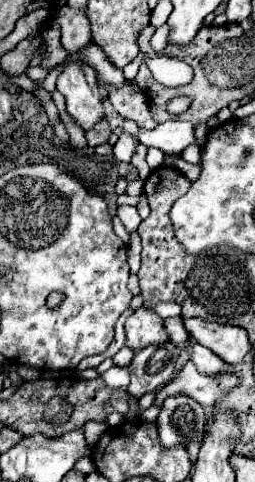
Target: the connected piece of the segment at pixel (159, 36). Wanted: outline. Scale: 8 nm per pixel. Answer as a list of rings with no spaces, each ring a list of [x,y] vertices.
[[[161,25],[159,29],[155,29],[155,33],[153,33],[153,37],[151,37],[151,49],[155,51],[155,53],[159,53],[159,51],[163,51],[165,47],[167,47],[167,33],[169,33],[169,29],[167,29],[167,25]]]

